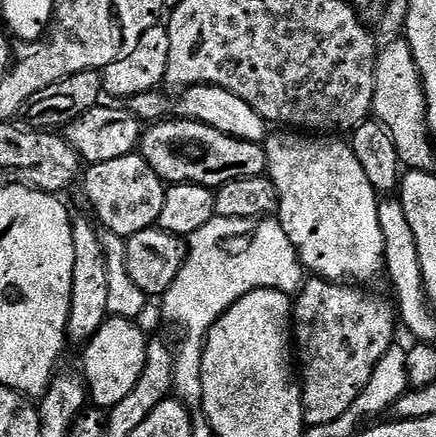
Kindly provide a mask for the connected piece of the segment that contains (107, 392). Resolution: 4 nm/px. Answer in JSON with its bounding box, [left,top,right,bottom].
[83,321,149,408]

